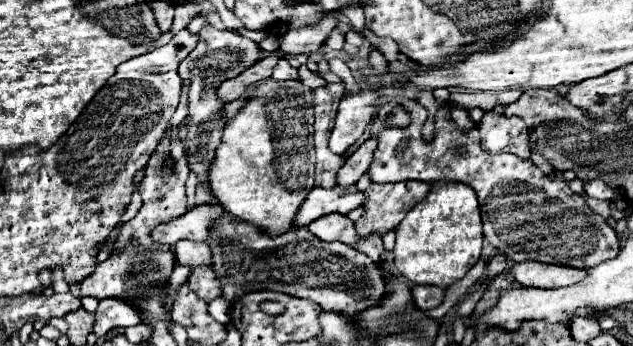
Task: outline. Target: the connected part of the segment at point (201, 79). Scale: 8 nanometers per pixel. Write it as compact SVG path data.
M208 24L200 30L198 46L178 66L180 80L190 82L188 84L188 116L186 116L188 120L186 122L186 130L188 130L186 160L188 160L190 172L196 174L198 180L202 180L200 176L210 174L216 148L220 146L222 132L228 124L228 120L224 118L224 102L218 98L218 88L214 86L214 82L236 78L238 74L246 72L246 68L254 66L260 60L260 54L262 50L254 40L244 38L234 30L216 30Z

